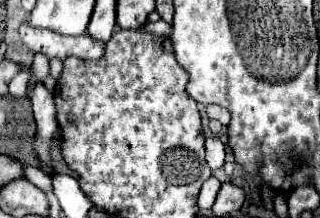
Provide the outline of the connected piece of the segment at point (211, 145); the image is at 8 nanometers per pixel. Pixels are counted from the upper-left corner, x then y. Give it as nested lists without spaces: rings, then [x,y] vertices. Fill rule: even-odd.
[[[207,138],[205,148],[207,148],[207,164],[211,166],[211,170],[221,168],[225,162],[225,144],[219,138]]]

